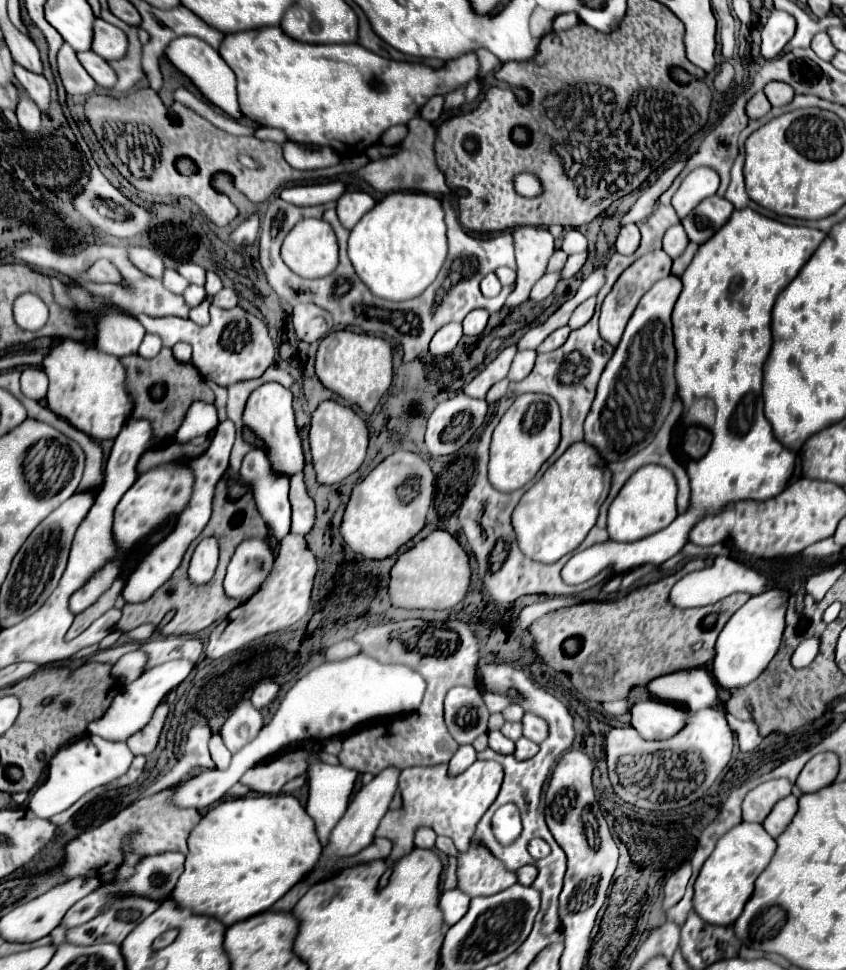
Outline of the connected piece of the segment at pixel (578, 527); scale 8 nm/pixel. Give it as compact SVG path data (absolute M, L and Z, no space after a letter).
M578 441L578 445L566 449L556 463L552 463L546 473L522 495L520 503L516 505L512 513L512 527L516 533L516 543L518 549L532 561L538 563L554 563L562 559L566 553L572 553L588 535L588 531L594 527L598 519L598 509L600 501L606 499L610 489L610 471L606 467L606 461L598 457L598 451L592 445L586 445L584 441Z

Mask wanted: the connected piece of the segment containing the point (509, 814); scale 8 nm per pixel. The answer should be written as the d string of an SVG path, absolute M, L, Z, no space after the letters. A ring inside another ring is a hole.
M512 803L502 805L492 817L492 833L498 839L498 843L500 845L514 843L514 839L520 837L520 831L522 831L522 823L516 805Z

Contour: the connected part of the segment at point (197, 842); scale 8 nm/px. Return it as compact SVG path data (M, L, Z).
M278 793L224 801L210 809L192 829L188 837L184 873L180 875L170 897L198 915L210 915L220 919L224 925L232 925L232 921L238 921L240 917L272 907L286 891L292 889L292 885L300 883L306 873L314 869L318 857L320 843L314 833L314 821L294 795Z

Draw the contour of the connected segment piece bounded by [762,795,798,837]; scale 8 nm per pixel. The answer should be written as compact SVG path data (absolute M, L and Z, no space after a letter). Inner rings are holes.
M788 795L786 799L782 799L782 801L778 801L774 805L770 815L764 819L762 827L766 829L768 835L778 837L788 827L788 823L792 821L796 809L798 809L798 797L796 795Z

